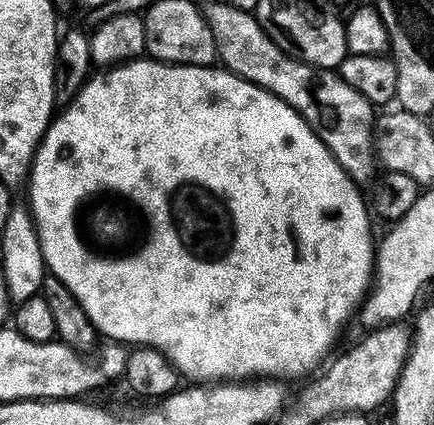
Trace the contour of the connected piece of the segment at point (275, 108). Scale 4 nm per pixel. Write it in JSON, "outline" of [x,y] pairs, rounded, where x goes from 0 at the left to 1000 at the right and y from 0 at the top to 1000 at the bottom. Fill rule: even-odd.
{"outline":[[[329,134],[304,139],[235,176],[217,172],[200,184],[189,212],[168,226],[164,242],[171,245],[118,287],[78,367],[65,442],[69,478],[78,485],[74,522],[88,536],[108,640],[122,654],[127,647],[143,664],[136,668],[184,715],[228,791],[247,788],[247,800],[283,812],[313,807],[304,812],[369,826],[394,854],[415,859],[431,894],[465,906],[505,896],[576,896],[588,887],[647,887],[668,896],[675,882],[724,873],[742,852],[749,856],[751,833],[776,802],[788,758],[806,739],[818,739],[864,664],[866,562],[853,555],[853,515],[825,461],[827,442],[809,428],[724,301],[627,219],[500,155],[415,158]],[[207,449],[281,449],[293,480],[327,478],[316,504],[329,513],[332,534],[355,534],[355,562],[332,572],[327,591],[309,595],[309,609],[244,619],[235,595],[217,609],[217,600],[198,600],[198,591],[189,591],[189,572],[180,572],[180,553],[171,553],[171,487],[180,487]]]}

